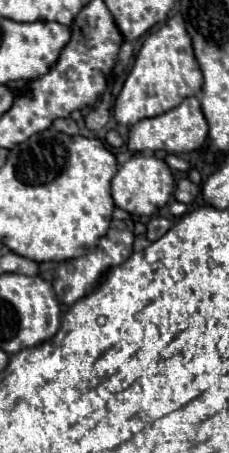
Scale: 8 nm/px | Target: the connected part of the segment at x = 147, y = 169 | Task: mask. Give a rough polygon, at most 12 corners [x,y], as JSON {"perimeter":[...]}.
{"perimeter":[[156,155],[130,157],[112,179],[116,207],[148,217],[174,177]]}

